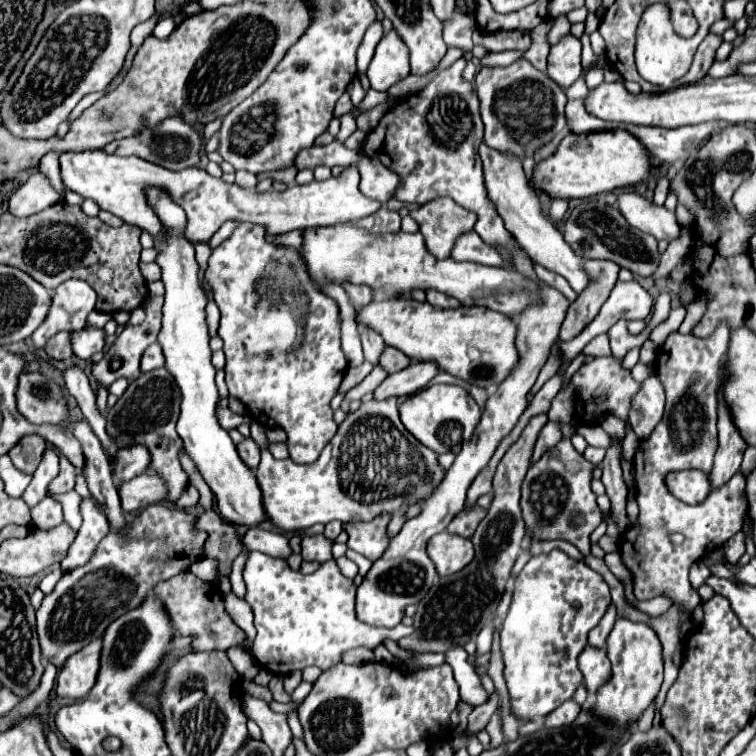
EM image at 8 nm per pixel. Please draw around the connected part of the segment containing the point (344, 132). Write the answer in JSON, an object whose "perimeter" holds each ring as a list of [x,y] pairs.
{"perimeter":[[[353,110],[340,117],[341,127],[337,138],[342,143],[357,129]]]}

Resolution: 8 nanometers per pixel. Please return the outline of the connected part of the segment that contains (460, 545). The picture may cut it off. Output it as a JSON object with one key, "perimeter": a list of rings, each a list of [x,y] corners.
{"perimeter":[[[446,531],[434,535],[428,543],[428,557],[434,561],[438,575],[452,575],[466,567],[474,557],[474,547],[470,539],[460,535],[450,535]]]}

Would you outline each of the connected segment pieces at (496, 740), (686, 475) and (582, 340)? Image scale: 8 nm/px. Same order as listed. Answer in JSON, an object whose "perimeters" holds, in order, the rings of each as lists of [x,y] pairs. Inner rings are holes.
{"perimeters":[[[[496,709],[494,715],[490,717],[490,723],[486,725],[486,731],[488,731],[490,737],[492,737],[490,747],[498,747],[498,745],[504,741],[504,737],[502,737],[502,719],[500,719],[500,711],[498,711],[498,709]]],[[[676,471],[666,477],[666,485],[674,497],[688,505],[702,503],[712,493],[708,473],[704,471]]],[[[636,279],[616,281],[616,285],[610,291],[610,297],[606,299],[606,303],[602,305],[598,317],[576,339],[572,339],[568,343],[560,341],[564,361],[574,359],[584,349],[584,345],[588,345],[596,335],[606,333],[616,321],[646,319],[650,315],[650,311],[652,311],[652,297]]]]}

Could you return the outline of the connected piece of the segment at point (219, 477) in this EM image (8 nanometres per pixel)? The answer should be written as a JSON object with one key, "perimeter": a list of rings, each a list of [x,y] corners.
{"perimeter":[[[144,187],[144,195],[148,205],[156,211],[164,231],[158,239],[154,239],[154,247],[158,251],[156,263],[162,269],[162,283],[166,287],[164,307],[162,307],[162,329],[158,335],[158,343],[162,345],[166,357],[166,369],[174,375],[180,391],[182,391],[182,413],[178,419],[178,435],[184,441],[186,453],[198,465],[204,481],[212,489],[218,501],[220,515],[232,525],[246,525],[254,527],[268,517],[264,515],[260,487],[256,483],[256,473],[244,465],[240,459],[236,445],[232,443],[230,435],[218,425],[214,407],[218,403],[218,389],[214,383],[216,369],[210,363],[212,351],[208,347],[208,323],[206,323],[206,305],[208,295],[200,287],[200,267],[194,255],[194,243],[186,239],[186,213],[180,209],[174,199],[164,193],[160,187]]]}

